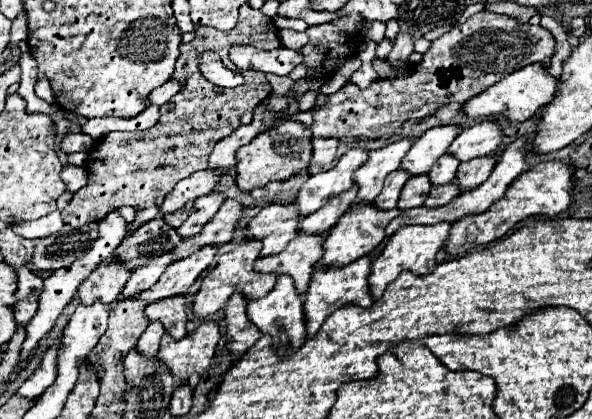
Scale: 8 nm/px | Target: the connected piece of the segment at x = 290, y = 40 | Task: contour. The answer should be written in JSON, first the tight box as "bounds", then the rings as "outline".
{"bounds":[280,30,308,50],"outline":[[[280,30],[280,40],[286,48],[300,50],[304,44],[308,44],[308,34],[306,32],[294,32],[294,30]]]}

